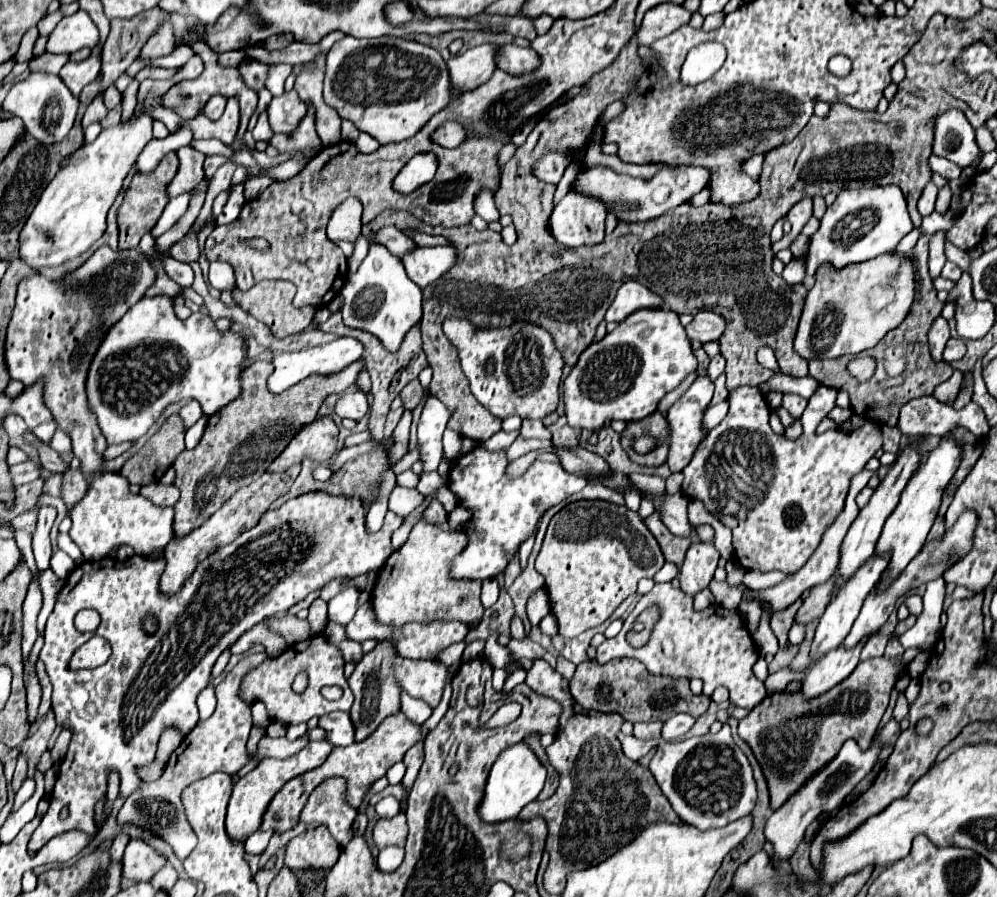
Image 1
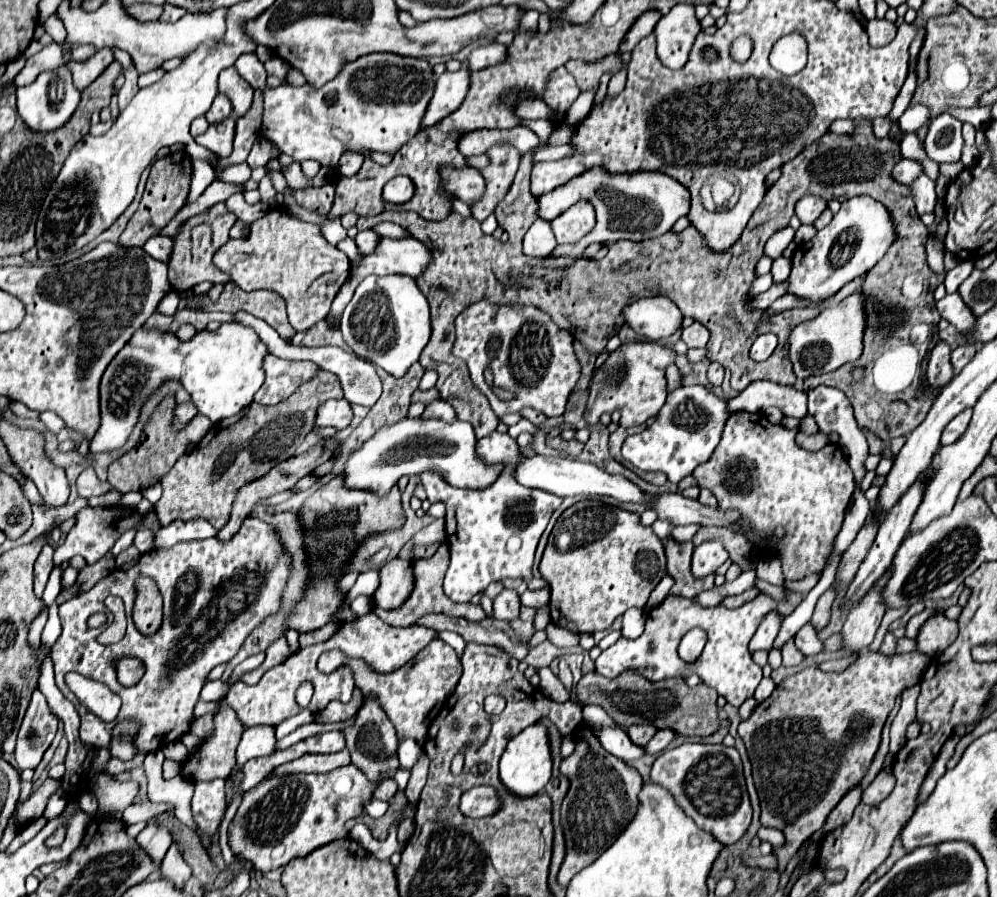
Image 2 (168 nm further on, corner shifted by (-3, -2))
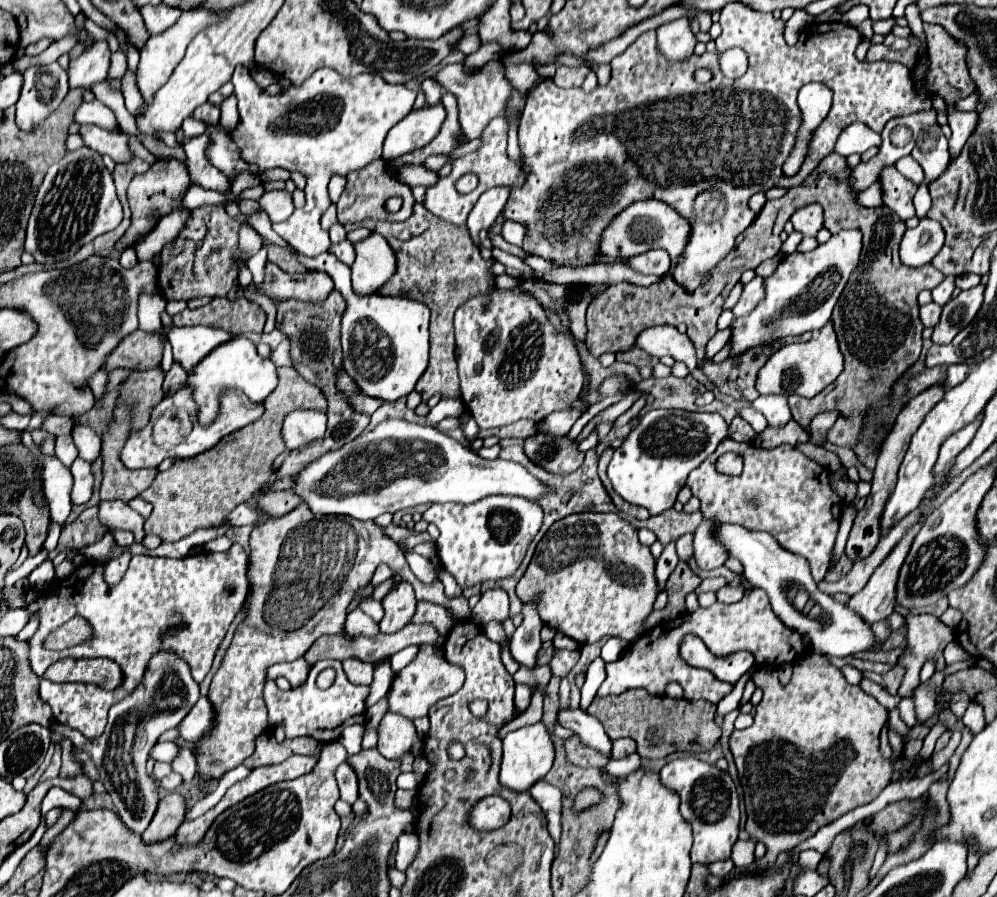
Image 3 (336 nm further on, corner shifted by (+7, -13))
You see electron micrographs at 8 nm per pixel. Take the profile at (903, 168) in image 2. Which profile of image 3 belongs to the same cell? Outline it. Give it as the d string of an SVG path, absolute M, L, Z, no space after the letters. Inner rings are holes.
M871 184L865 192L857 196L857 204L863 208L877 208L881 206L881 184Z

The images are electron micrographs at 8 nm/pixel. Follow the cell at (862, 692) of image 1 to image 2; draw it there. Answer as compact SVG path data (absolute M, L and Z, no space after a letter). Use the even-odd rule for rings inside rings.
M865 651L859 655L853 667L847 667L843 673L823 673L817 669L817 665L811 665L781 681L771 697L759 703L749 719L739 723L739 737L747 747L755 787L761 799L761 823L765 827L783 829L787 837L787 845L775 853L779 859L779 875L785 873L787 863L793 859L803 841L807 841L815 831L823 829L829 813L835 809L841 797L851 787L861 783L879 747L881 729L895 705L897 695L921 681L929 661L931 657L919 651L891 657Z

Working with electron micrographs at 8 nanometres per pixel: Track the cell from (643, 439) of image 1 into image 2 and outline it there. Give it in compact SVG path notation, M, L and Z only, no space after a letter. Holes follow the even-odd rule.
M703 385L679 387L667 395L667 403L659 411L655 423L647 431L625 439L621 455L643 471L663 471L671 483L679 483L691 475L693 469L705 463L719 443L723 425L727 421L727 401L719 399L711 389Z

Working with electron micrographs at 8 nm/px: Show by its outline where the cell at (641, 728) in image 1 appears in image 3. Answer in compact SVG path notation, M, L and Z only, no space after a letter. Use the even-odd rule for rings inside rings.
M621 738L621 740L613 740L611 744L611 758L623 758L635 752L635 742L629 738Z

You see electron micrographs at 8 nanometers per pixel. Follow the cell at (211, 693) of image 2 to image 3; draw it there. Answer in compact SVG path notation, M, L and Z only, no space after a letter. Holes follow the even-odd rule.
M199 698L197 704L179 724L179 736L187 742L199 742L213 724L213 710L207 698Z

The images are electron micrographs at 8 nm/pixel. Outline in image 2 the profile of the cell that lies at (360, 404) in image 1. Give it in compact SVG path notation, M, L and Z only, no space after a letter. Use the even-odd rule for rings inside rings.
M347 399L325 401L317 413L317 425L319 427L345 429L351 423L351 419L353 419L353 409L351 409L351 403Z

